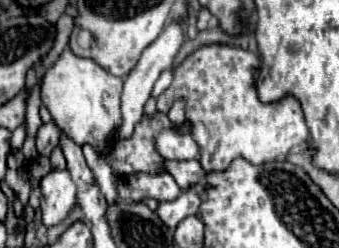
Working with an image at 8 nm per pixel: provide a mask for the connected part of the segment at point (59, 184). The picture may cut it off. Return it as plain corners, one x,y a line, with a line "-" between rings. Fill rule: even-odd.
52,170
40,182
42,200
42,224
46,228
58,226
62,220
68,218
72,206
76,204
76,184
70,178
68,170

